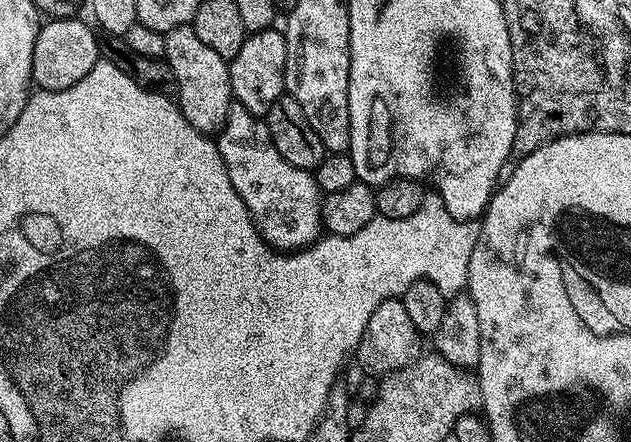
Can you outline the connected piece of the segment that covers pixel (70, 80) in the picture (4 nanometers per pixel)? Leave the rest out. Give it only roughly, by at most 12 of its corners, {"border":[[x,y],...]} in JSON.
{"border":[[89,23],[37,29],[30,78],[47,92],[85,78],[100,59]]}

